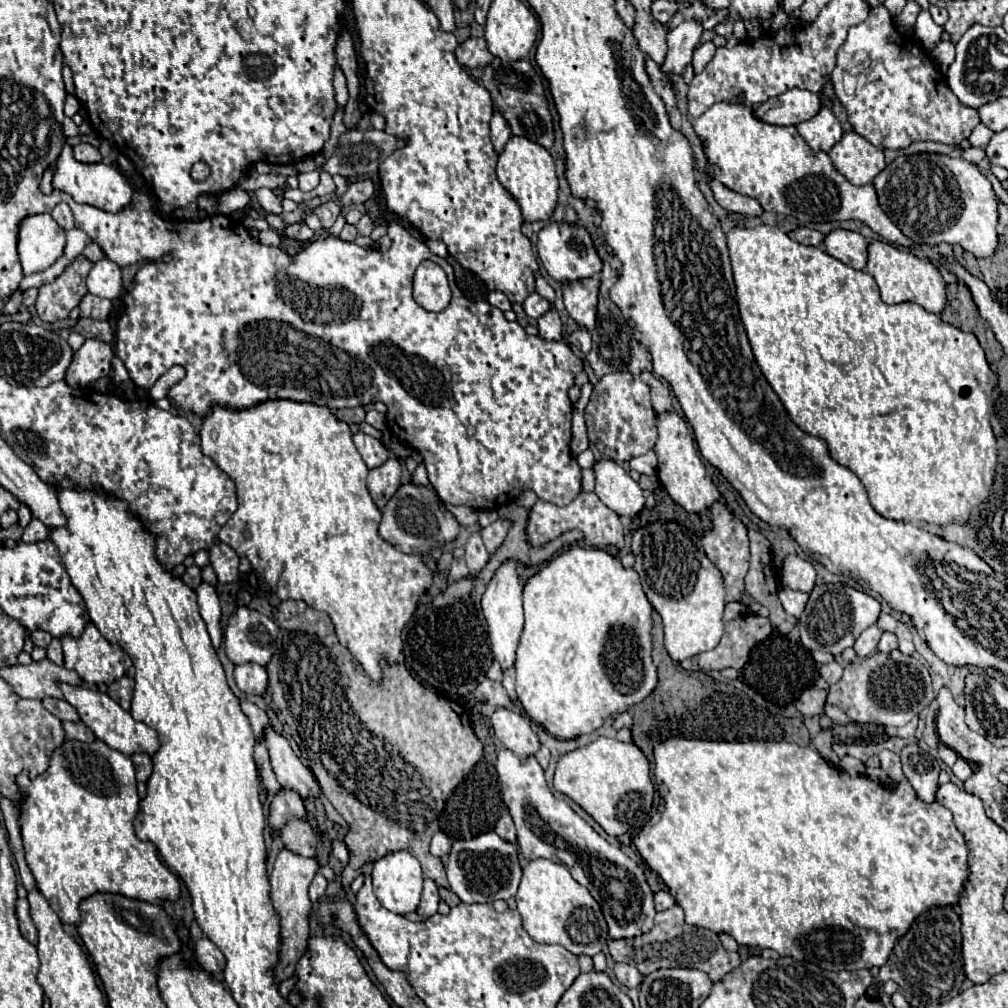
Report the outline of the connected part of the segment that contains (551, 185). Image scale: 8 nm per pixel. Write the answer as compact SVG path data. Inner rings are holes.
M511 136L499 154L497 178L505 186L505 190L509 190L511 196L519 202L523 218L527 222L549 220L557 204L559 184L557 184L557 174L555 174L555 162L541 144L521 138L521 136Z

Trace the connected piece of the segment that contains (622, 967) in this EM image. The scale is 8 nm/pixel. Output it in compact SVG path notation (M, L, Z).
M615 964L615 976L627 988L639 988L639 984L643 982L643 976L631 964Z

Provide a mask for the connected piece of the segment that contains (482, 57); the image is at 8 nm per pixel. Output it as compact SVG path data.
M485 38L465 40L463 44L459 44L455 54L457 54L457 60L469 68L485 68L493 60L493 54L487 50Z

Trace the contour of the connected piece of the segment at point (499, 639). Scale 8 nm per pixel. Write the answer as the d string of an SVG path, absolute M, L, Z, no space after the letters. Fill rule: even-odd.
M507 558L493 574L493 578L487 584L487 590L481 598L483 604L483 616L489 624L489 638L491 638L491 650L495 654L495 658L501 662L503 670L507 670L509 666L513 666L515 662L515 650L517 650L517 642L523 630L523 604L521 604L521 580L519 580L519 572L517 572L519 562L513 558Z

